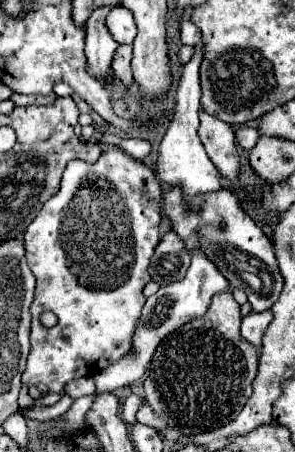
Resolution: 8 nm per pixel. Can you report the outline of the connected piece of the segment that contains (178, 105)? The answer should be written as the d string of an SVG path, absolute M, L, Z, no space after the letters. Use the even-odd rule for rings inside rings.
M203 45L195 47L195 53L191 57L191 61L183 67L181 73L181 81L177 87L177 97L175 97L175 107L171 113L171 125L163 137L163 141L159 143L157 149L157 161L155 161L155 175L161 183L165 183L167 187L177 187L181 185L183 191L183 199L187 199L187 203L193 203L195 197L199 195L207 195L207 193L215 193L221 187L221 173L217 171L217 167L213 167L213 161L207 157L205 149L201 147L199 135L197 135L197 127L199 127L199 109L201 109L201 87L199 87L199 65L203 61Z

